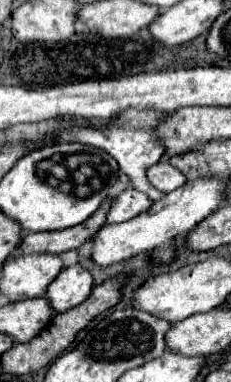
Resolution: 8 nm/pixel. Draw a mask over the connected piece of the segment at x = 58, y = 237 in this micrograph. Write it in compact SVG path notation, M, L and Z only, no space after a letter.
M112 195L100 205L98 213L88 217L82 225L74 225L74 229L60 229L54 233L24 233L20 253L58 254L65 266L77 264L78 259L72 258L71 253L74 254L74 251L80 249L86 241L90 241L96 229L106 223L106 213L110 209L110 203Z

